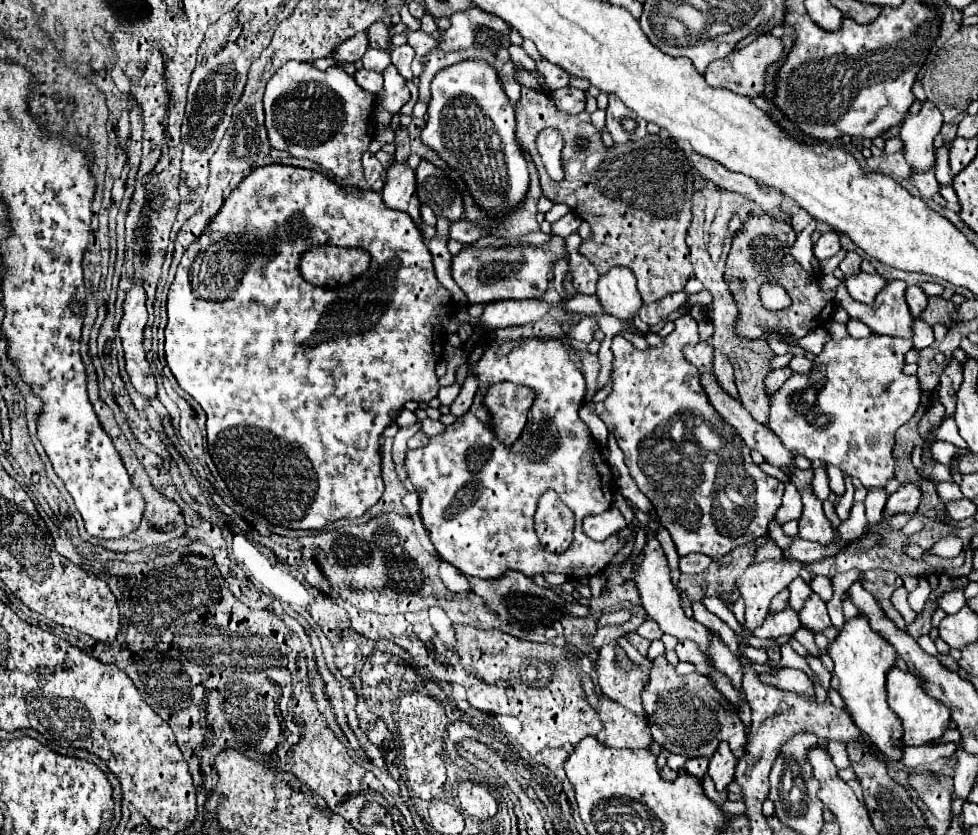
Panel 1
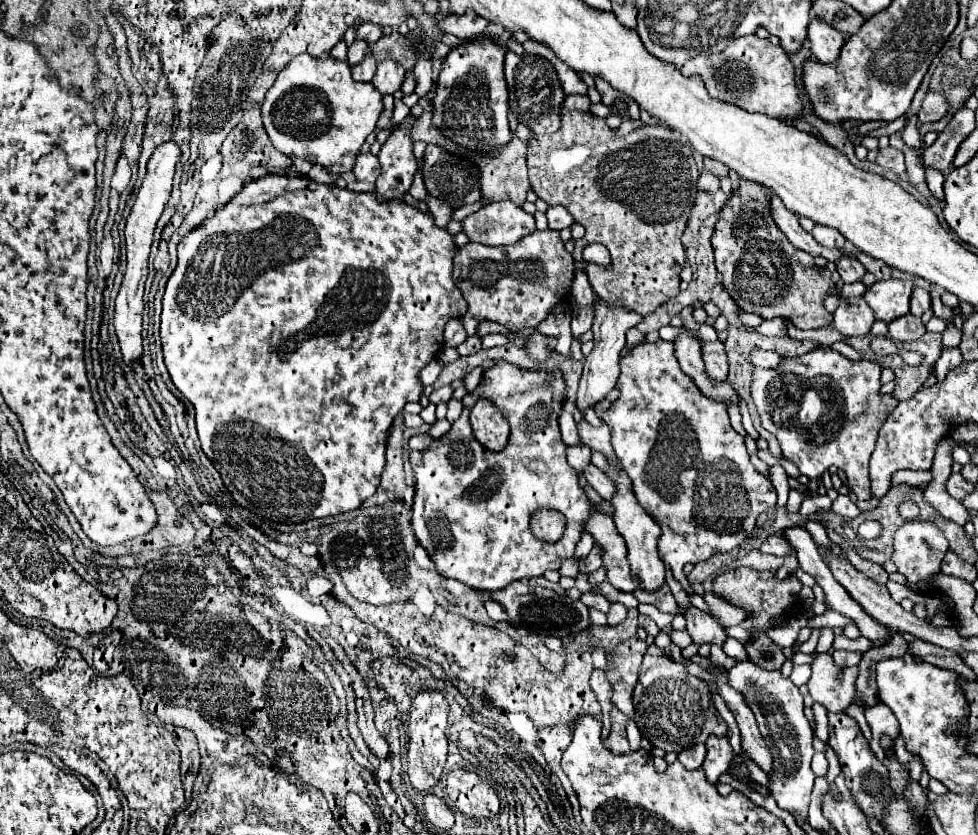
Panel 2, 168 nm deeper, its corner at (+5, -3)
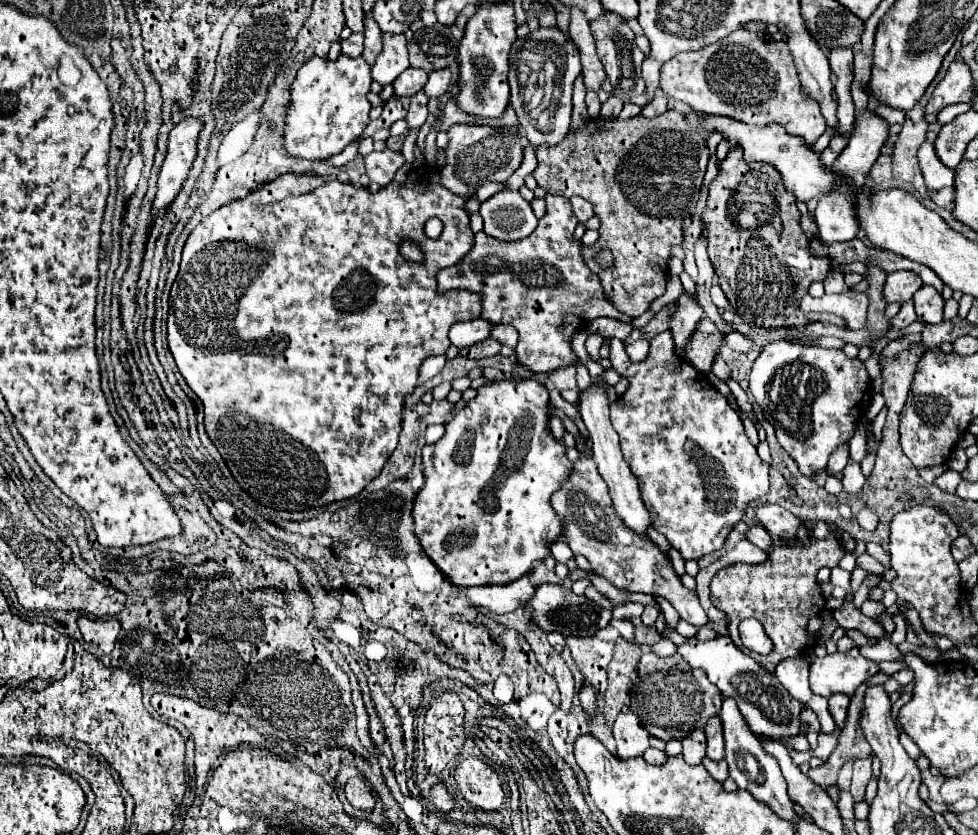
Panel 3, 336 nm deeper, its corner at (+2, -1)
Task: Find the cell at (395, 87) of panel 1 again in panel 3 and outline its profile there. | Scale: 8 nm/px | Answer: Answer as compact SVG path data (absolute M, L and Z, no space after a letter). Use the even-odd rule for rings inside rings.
M382 35L384 49L372 67L372 79L380 85L392 85L394 79L410 67L404 35Z

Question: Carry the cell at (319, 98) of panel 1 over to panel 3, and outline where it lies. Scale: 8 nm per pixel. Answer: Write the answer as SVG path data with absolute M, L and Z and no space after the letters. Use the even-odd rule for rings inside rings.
M340 53L340 57L336 61L330 59L322 59L318 55L310 57L296 73L296 79L290 87L290 103L286 107L286 117L284 117L284 133L282 133L282 143L284 149L288 151L288 155L292 157L302 157L302 159L328 159L336 153L342 153L350 143L356 143L364 129L370 123L370 101L368 101L368 93L370 93L370 67L366 65L366 61L362 57L350 59L344 53Z

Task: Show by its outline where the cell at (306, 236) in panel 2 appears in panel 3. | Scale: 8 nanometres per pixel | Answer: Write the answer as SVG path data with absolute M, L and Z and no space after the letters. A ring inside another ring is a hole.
M430 165L412 169L404 187L400 187L398 183L390 183L378 193L356 189L354 185L340 183L338 179L324 181L322 177L286 173L266 183L260 191L254 191L244 199L236 199L229 205L220 207L210 217L202 219L186 239L180 273L172 285L168 301L168 347L188 387L204 403L204 427L210 441L224 457L238 485L262 505L282 511L308 511L360 495L362 489L380 475L384 463L398 445L404 399L406 395L414 393L420 363L430 355L446 353L446 349L450 347L448 329L454 323L478 319L478 315L482 313L478 295L470 291L450 289L446 293L438 293L438 271L458 263L458 259L462 259L462 255L466 255L474 243L474 235L468 227L468 213L464 211L466 199L446 191L438 181L438 169L432 169ZM428 217L438 217L444 223L444 231L438 239L430 239L424 233L424 223L428 221ZM402 241L410 241L420 247L420 251L424 253L424 261L416 263L402 257Z

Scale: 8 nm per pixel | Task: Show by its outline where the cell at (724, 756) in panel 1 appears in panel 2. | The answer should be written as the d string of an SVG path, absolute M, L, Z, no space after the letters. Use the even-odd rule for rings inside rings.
M709 735L705 745L707 745L707 757L703 761L703 771L707 773L707 779L711 783L717 783L719 775L727 773L729 769L733 749L727 737L717 737L717 735Z

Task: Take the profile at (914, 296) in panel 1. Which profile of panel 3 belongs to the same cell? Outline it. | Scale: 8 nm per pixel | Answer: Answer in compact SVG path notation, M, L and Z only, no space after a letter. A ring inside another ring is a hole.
M922 285L914 293L914 307L916 315L924 323L940 323L942 321L942 309L944 309L944 299L940 293L934 291L930 285Z

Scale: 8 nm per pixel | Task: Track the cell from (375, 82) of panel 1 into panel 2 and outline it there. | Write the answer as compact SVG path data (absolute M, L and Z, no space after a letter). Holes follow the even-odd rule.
M367 55L359 65L353 67L353 77L357 81L371 81L373 75L375 75L375 69L377 69L377 61L373 55Z

